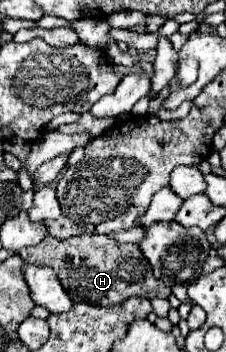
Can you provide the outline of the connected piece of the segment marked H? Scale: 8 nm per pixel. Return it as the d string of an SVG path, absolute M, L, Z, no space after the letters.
M79 235L69 239L45 237L35 247L23 247L19 251L21 259L27 263L53 267L63 289L73 301L91 303L91 305L117 305L133 295L153 299L171 295L171 289L153 277L151 267L137 245L133 243L117 243L107 235Z

